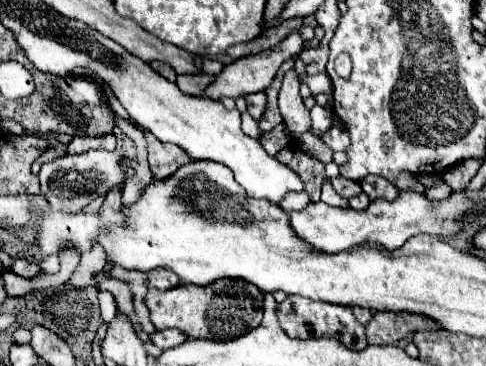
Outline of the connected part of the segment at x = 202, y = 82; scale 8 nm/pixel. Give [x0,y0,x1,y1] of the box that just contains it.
[176,73,214,97]

